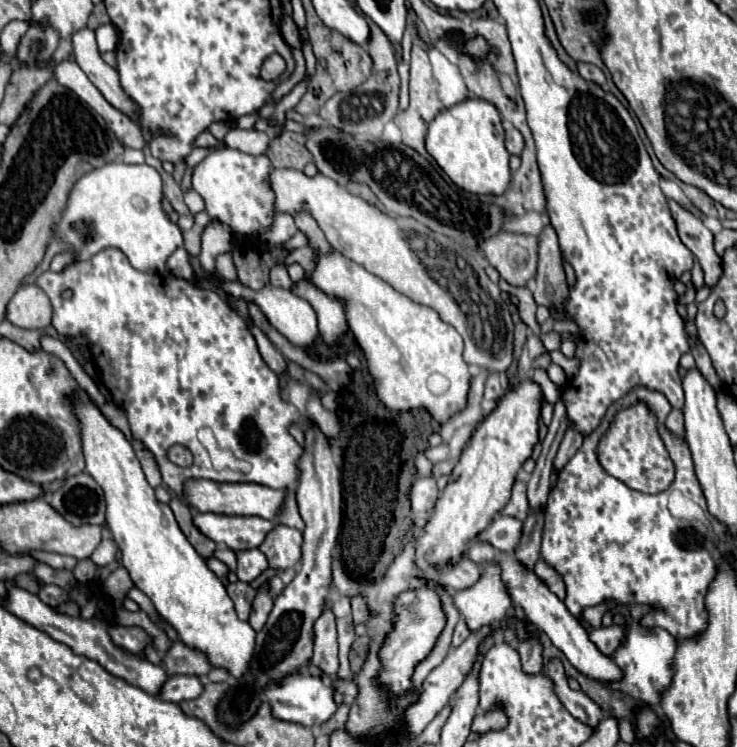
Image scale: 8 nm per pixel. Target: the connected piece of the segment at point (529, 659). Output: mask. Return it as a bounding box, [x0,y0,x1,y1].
[517,638,543,674]

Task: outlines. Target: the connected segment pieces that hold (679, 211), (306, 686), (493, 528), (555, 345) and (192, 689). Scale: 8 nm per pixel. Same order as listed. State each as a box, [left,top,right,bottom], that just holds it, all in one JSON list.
[[669,198,721,286],[265,674,337,726],[477,516,523,552],[540,332,561,352],[161,674,203,702]]

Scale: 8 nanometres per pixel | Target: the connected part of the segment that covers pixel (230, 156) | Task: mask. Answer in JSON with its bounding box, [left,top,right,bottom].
[193,148,275,240]

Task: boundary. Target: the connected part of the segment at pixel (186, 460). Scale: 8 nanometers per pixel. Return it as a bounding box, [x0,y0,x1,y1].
[167,445,193,467]

